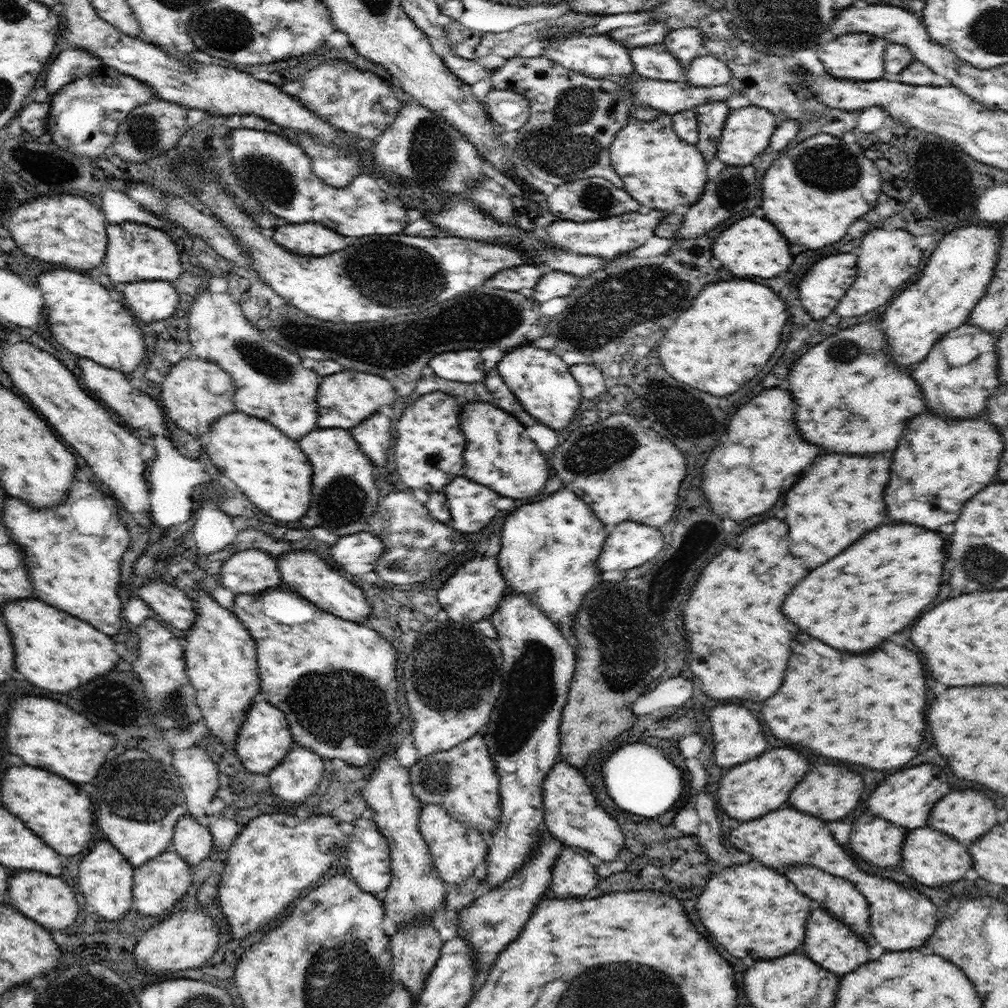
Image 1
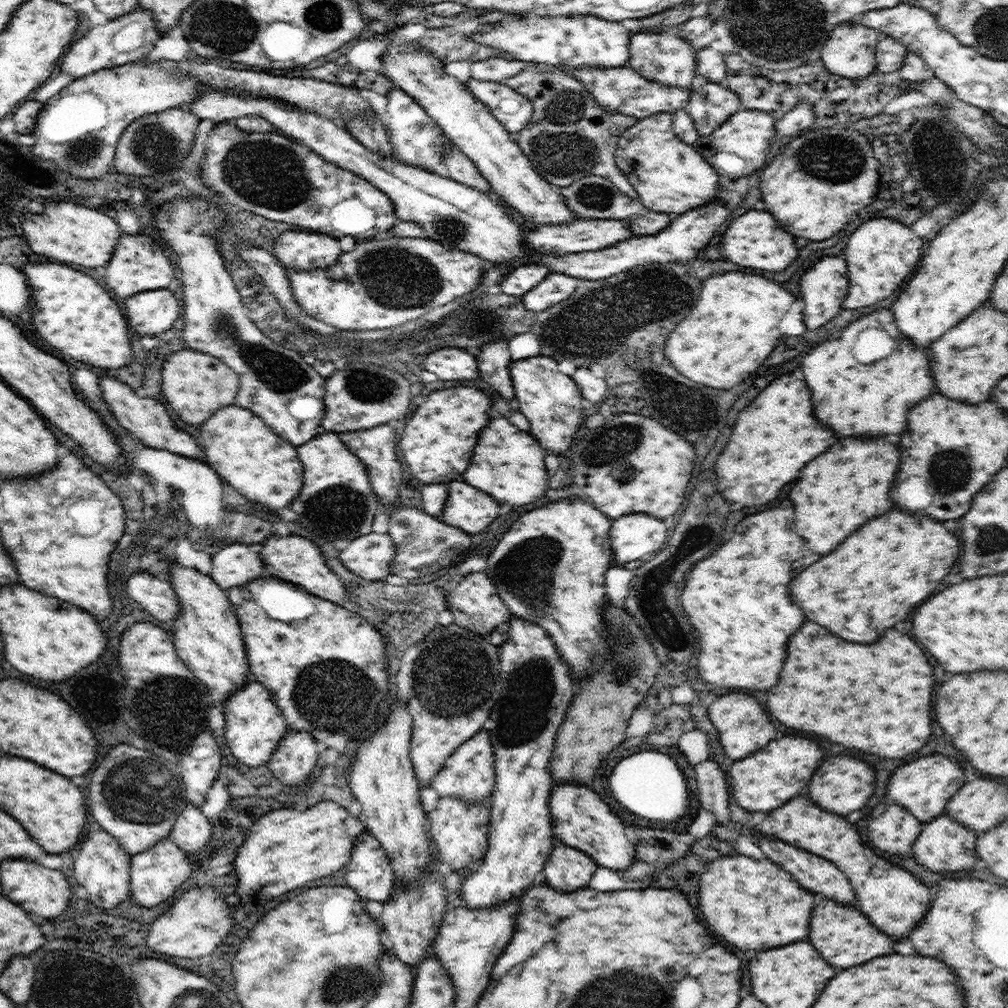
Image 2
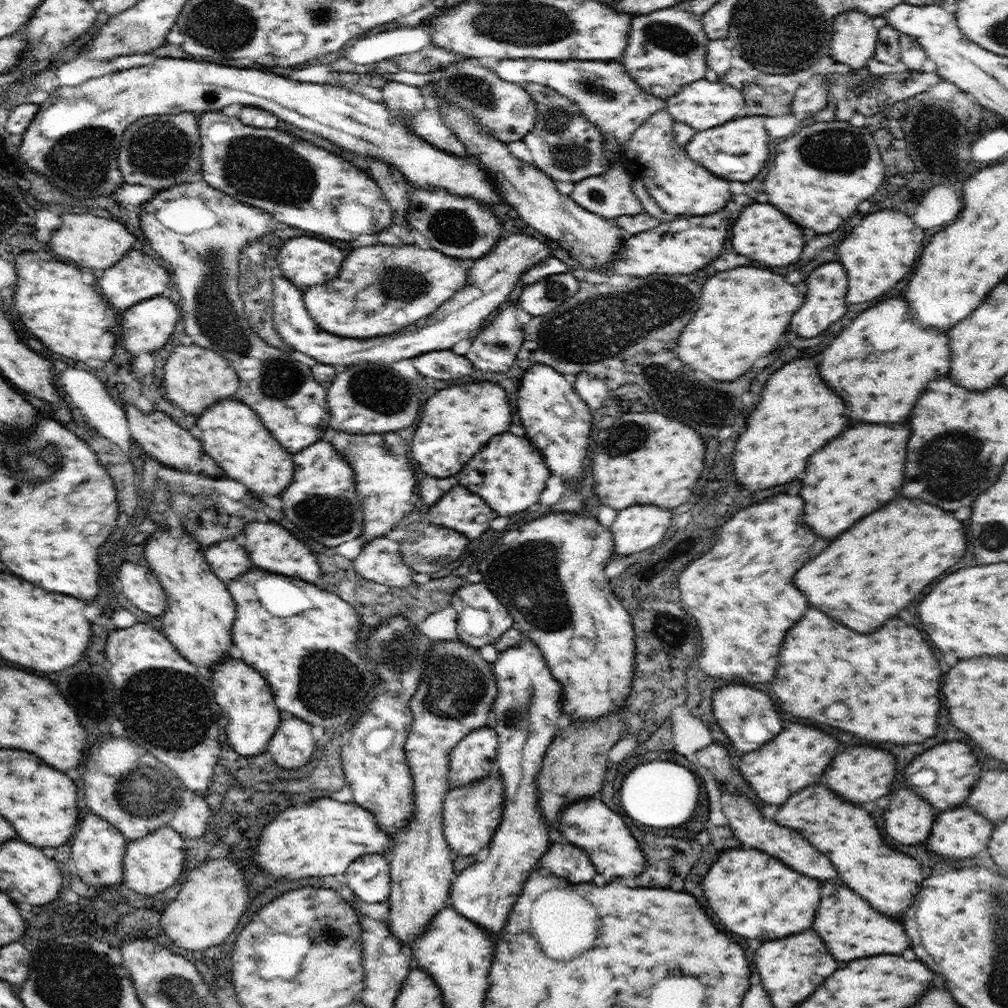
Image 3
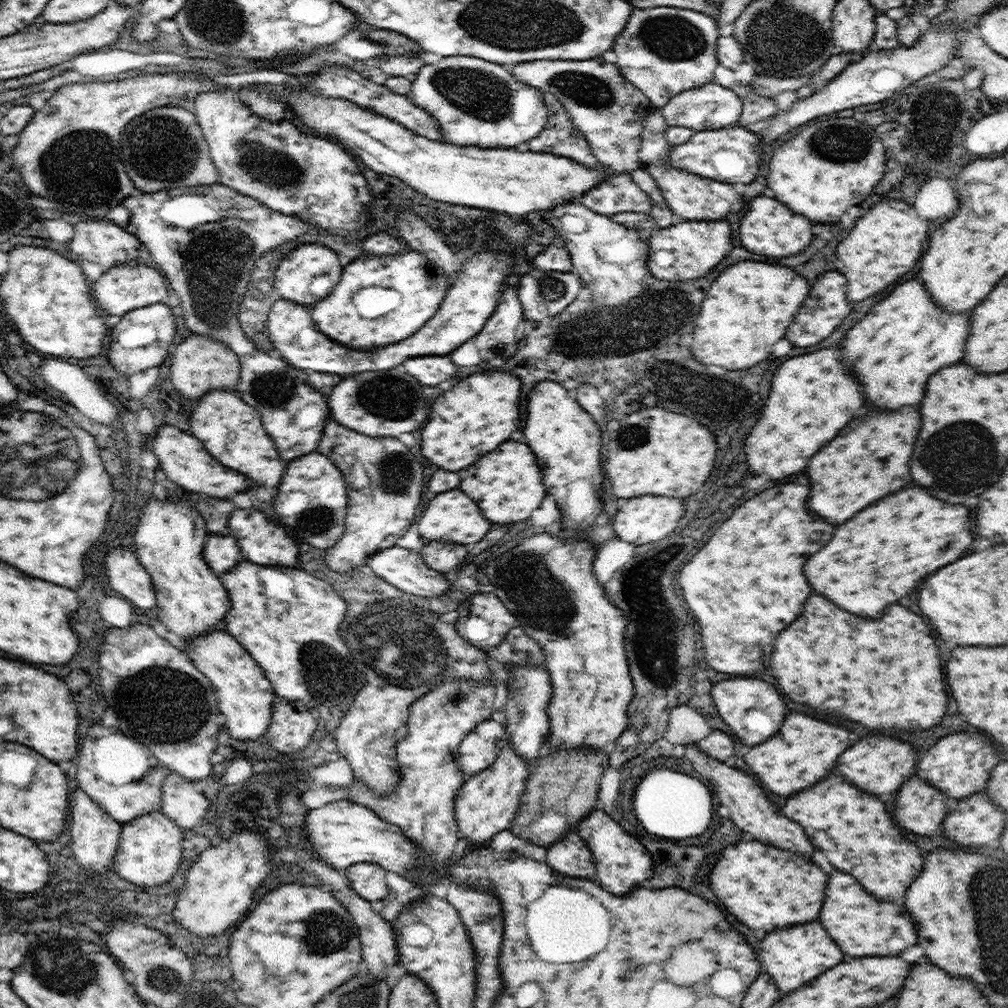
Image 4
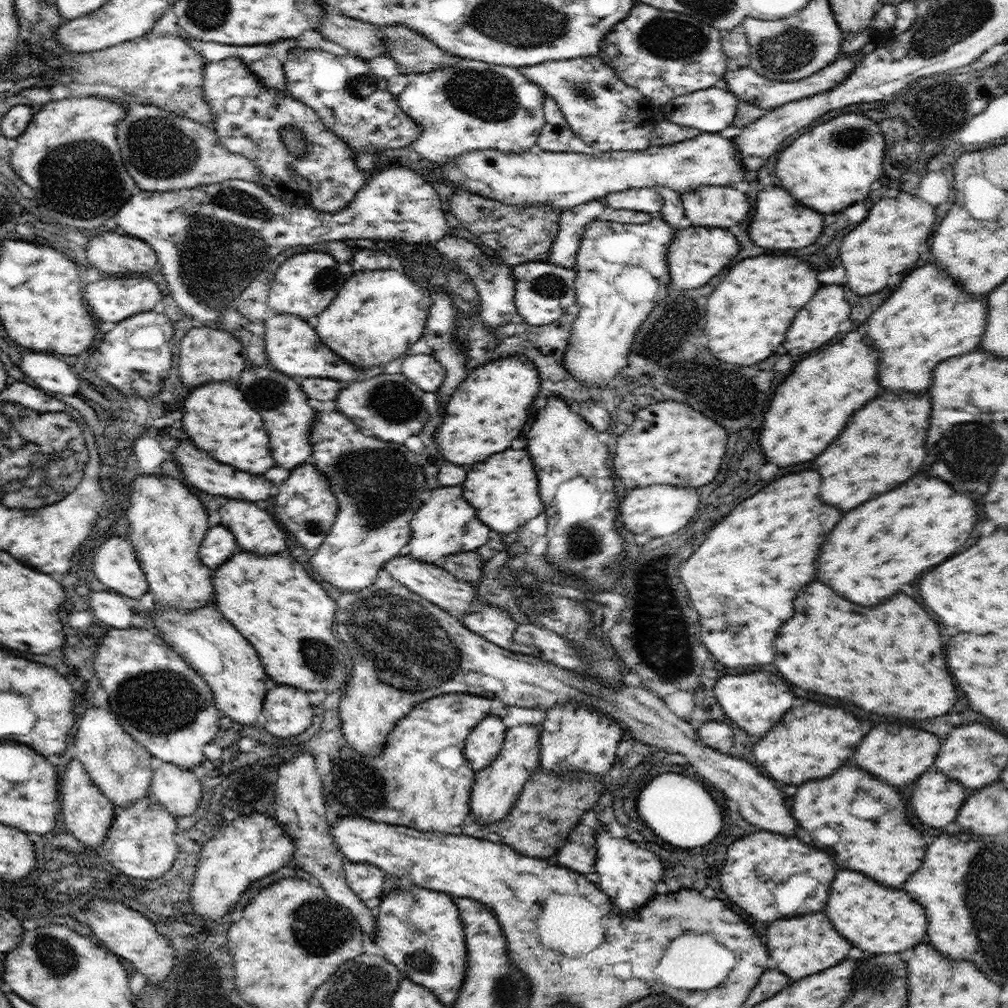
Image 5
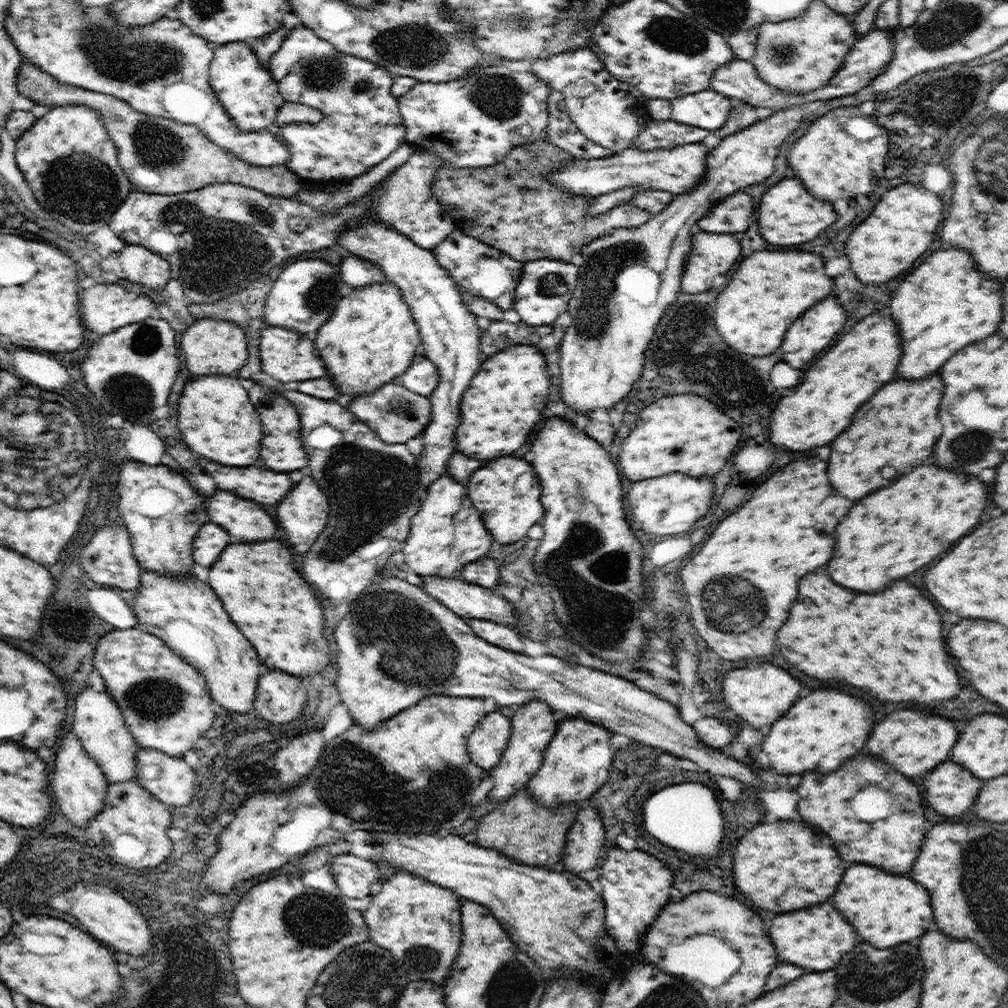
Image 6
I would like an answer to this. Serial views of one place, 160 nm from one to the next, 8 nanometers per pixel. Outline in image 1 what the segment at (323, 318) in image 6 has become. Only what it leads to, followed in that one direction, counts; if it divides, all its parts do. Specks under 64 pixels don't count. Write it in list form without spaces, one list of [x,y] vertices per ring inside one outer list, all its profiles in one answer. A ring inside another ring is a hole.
[[[319,222],[290,223],[279,226],[273,239],[288,252],[300,256],[324,256],[346,248],[344,237]]]

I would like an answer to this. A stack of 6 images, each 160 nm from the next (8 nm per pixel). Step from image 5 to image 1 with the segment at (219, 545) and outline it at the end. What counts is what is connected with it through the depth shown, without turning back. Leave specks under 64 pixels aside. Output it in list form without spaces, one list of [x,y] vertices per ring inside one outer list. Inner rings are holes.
[[[242,550],[221,566],[220,580],[235,595],[259,593],[283,583],[278,565],[278,559],[262,550]]]

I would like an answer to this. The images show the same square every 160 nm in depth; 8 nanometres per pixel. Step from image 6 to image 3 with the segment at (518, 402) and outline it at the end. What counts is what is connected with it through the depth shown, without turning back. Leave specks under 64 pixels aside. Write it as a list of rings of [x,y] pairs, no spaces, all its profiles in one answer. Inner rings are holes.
[[[476,380],[476,382],[466,382],[464,386],[450,386],[446,390],[440,390],[432,398],[428,398],[422,410],[422,418],[412,440],[412,458],[420,464],[421,470],[428,476],[438,476],[438,478],[454,476],[456,472],[462,470],[462,466],[466,466],[466,462],[472,458],[472,454],[480,450],[482,444],[486,444],[494,434],[508,430],[508,424],[512,422],[510,416],[512,416],[512,408],[508,396],[504,388],[494,382]]]

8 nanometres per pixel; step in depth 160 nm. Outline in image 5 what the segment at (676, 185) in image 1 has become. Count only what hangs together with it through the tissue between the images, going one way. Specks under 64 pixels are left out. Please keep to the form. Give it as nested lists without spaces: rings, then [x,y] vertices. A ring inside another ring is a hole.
[[[706,184],[681,194],[685,214],[692,225],[728,228],[750,212],[744,193],[731,185]]]

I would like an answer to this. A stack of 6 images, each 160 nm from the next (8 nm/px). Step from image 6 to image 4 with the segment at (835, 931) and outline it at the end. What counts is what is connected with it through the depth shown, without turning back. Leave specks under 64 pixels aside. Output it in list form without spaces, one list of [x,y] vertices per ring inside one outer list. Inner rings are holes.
[[[820,922],[810,924],[798,924],[794,928],[780,928],[776,932],[770,932],[760,946],[760,960],[766,966],[766,972],[774,976],[774,982],[780,990],[780,994],[788,994],[806,982],[812,982],[816,976],[824,974],[828,968],[840,964],[844,960],[844,952],[838,948],[838,944],[828,936],[824,926]]]

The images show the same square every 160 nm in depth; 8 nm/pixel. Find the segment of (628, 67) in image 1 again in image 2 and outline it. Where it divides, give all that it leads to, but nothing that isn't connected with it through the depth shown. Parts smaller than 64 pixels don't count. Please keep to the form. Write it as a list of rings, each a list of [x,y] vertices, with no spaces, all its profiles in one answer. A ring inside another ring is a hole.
[[[537,12],[522,13],[524,17],[504,17],[495,23],[485,24],[479,31],[472,32],[472,39],[482,46],[492,47],[502,54],[510,54],[515,60],[528,64],[546,64],[554,67],[572,68],[618,68],[629,67],[632,32],[620,21],[609,21],[594,15],[540,16]]]

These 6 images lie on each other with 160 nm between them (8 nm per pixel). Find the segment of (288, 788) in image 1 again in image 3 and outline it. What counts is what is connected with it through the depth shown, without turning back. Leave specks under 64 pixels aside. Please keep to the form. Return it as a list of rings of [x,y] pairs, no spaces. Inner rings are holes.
[[[284,716],[274,736],[267,742],[266,750],[282,768],[300,768],[312,758],[314,752],[320,752],[320,744],[312,737],[312,724],[307,720]]]

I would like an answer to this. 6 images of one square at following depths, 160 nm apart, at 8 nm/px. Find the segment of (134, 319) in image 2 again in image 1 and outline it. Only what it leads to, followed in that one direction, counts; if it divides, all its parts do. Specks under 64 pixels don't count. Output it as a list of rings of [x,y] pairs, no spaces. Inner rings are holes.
[[[139,280],[120,287],[126,304],[142,322],[167,320],[176,312],[179,294],[168,280]]]

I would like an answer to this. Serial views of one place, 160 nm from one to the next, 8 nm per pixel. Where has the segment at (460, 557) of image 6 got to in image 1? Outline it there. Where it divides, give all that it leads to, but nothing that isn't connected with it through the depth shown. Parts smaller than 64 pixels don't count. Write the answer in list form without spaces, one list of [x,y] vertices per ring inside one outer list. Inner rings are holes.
[[[464,476],[454,478],[444,488],[452,516],[451,526],[468,536],[477,536],[496,516],[496,502],[500,498],[492,488],[484,488]]]

